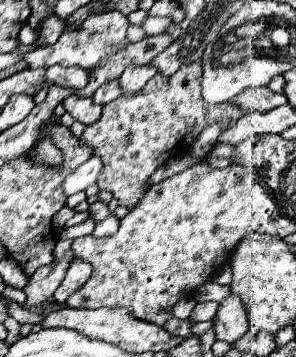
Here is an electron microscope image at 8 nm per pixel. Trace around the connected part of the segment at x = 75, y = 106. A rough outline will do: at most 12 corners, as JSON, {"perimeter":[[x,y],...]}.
{"perimeter":[[76,94],[64,100],[74,120],[86,126],[100,118],[102,106]]}

